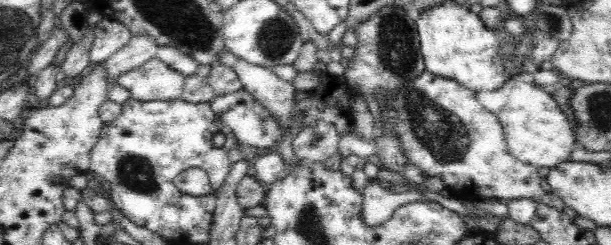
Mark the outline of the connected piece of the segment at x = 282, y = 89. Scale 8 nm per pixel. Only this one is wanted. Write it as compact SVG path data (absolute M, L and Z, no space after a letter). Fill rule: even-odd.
M227 47L221 48L215 65L223 65L231 69L237 75L241 87L271 111L281 127L291 124L290 116L294 107L292 100L295 98L296 91L290 82L281 80L271 68L253 65L243 58L237 58Z

